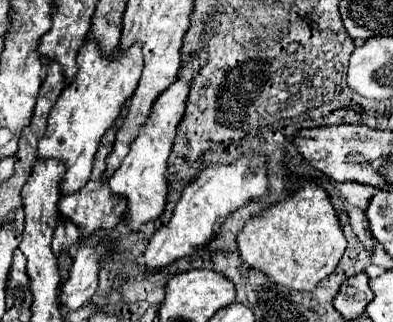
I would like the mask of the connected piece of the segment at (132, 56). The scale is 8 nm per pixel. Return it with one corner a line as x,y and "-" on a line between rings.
87,40
85,46
79,50
77,66
79,66
79,70
75,74
75,80
61,92
57,104
53,106
53,110
49,114
47,132
39,140
39,146
37,146
37,158
41,158
41,160
55,158
55,160
59,160
59,162
65,164
65,176
59,182
59,192
63,196
65,194
73,194
73,192
77,192
79,188
83,188
87,184
87,180
91,176
91,168
93,168
93,158
95,158
95,152
99,148
101,138
115,124
115,120
119,118
123,106
127,104
127,100
131,98
131,94
135,92
135,86
139,82
139,74
143,70
143,54
141,54
139,46
131,46
131,50
127,50
127,52
119,52
117,50
115,56
105,58
99,52
97,44
93,40

